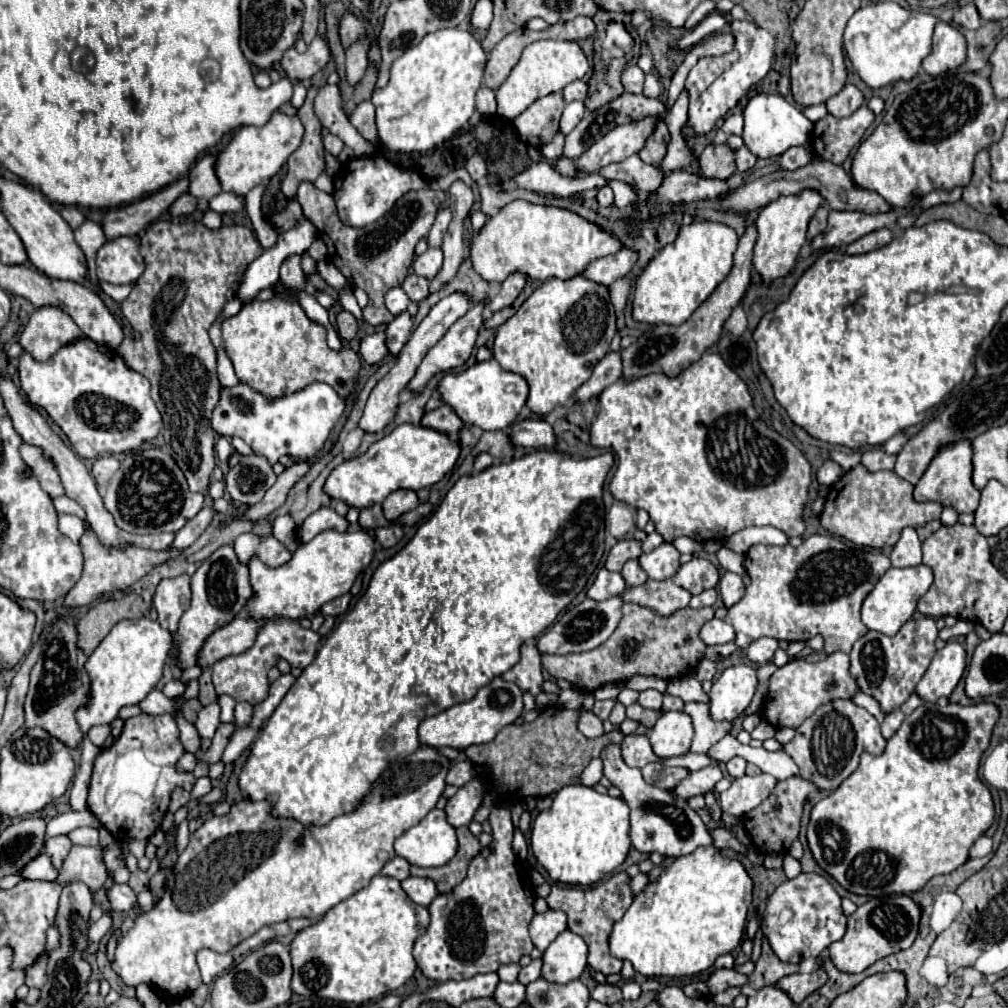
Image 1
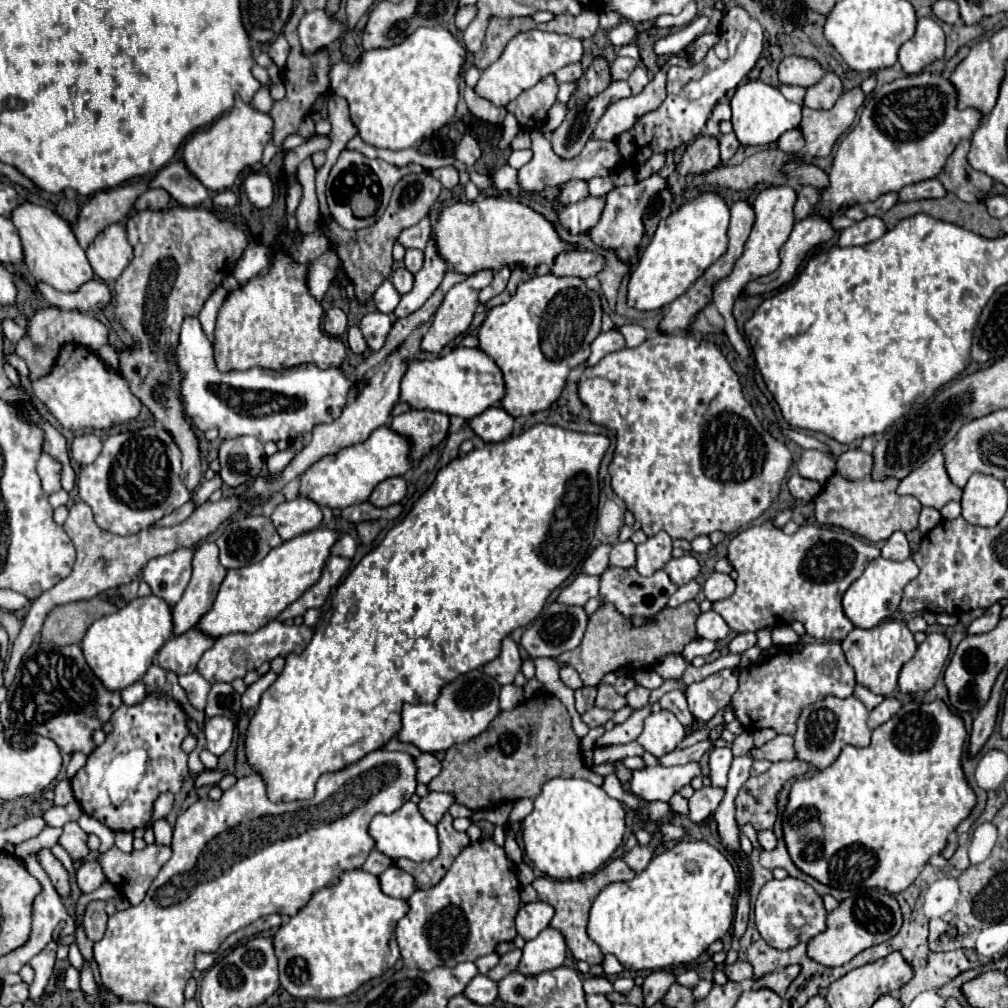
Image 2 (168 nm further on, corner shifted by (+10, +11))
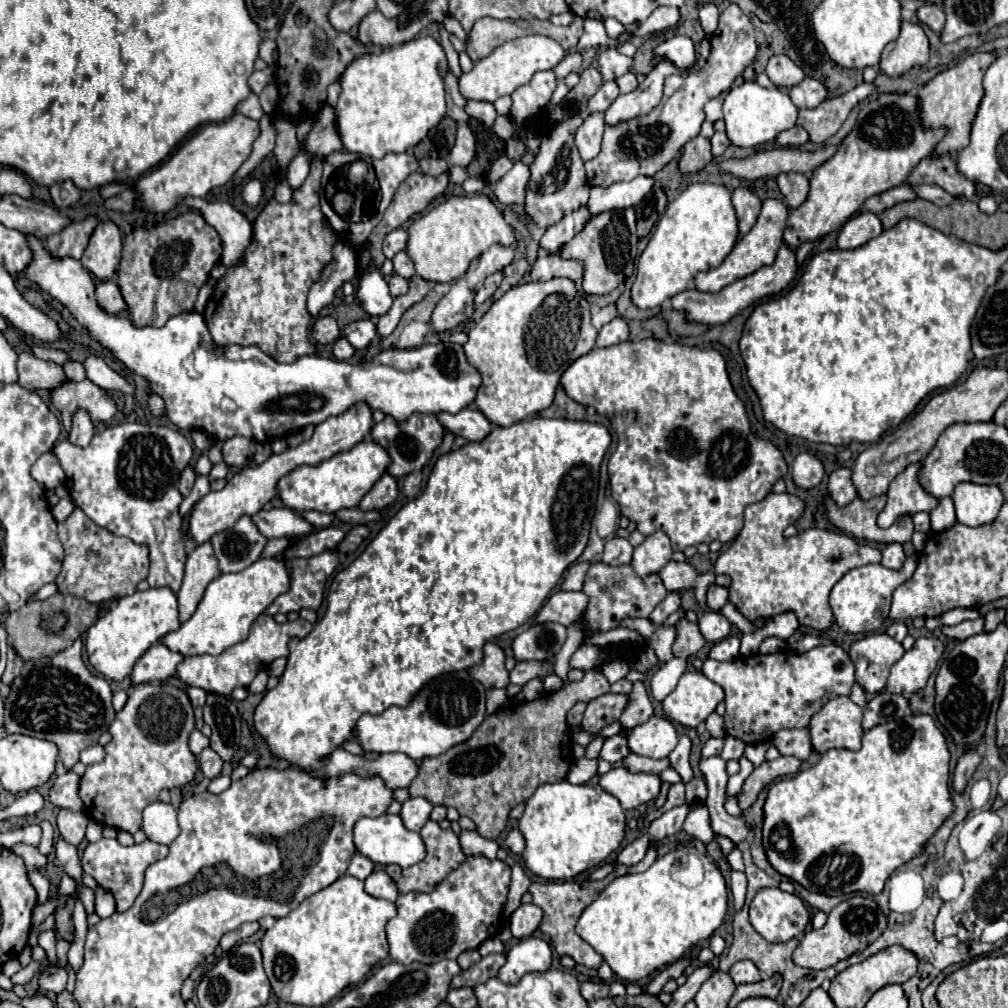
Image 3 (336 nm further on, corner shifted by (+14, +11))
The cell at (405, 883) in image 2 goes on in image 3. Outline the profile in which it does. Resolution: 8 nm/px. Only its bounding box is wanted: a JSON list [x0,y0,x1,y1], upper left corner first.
[366,870,398,902]

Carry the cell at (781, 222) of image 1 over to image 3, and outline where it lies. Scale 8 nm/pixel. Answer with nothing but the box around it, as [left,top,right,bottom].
[696,198,790,292]

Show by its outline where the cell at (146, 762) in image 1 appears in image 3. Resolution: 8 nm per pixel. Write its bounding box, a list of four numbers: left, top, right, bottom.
[80,684,196,834]

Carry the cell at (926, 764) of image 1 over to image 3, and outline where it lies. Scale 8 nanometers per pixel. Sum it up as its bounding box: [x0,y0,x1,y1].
[762,714,956,896]

